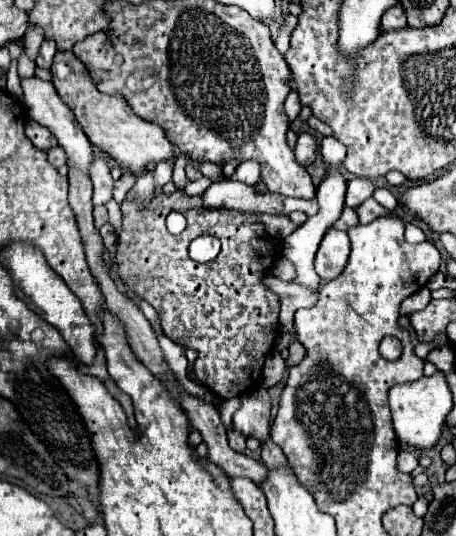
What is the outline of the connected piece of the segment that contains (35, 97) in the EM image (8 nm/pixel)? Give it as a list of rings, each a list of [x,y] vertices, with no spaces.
[[[27,78],[27,80],[21,80],[21,86],[23,86],[23,94],[25,94],[25,108],[27,108],[27,114],[37,120],[39,124],[43,124],[45,128],[49,128],[49,132],[57,138],[59,146],[65,150],[67,154],[67,166],[69,168],[77,168],[79,172],[83,174],[89,174],[89,168],[91,168],[91,162],[93,162],[93,146],[91,142],[87,140],[85,132],[81,132],[73,112],[61,102],[61,98],[57,96],[55,92],[55,86],[51,82],[45,82],[41,78]]]

